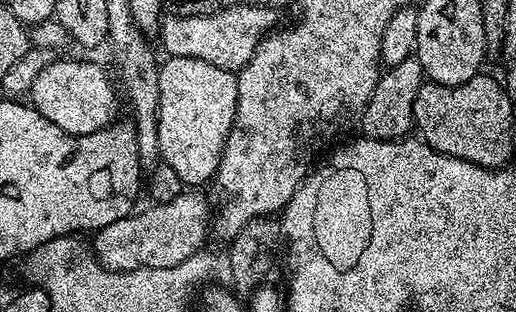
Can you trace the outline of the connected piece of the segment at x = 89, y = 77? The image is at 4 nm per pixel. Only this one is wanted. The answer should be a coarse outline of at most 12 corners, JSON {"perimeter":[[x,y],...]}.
{"perimeter":[[96,63],[46,65],[26,94],[46,121],[89,135],[115,120]]}

